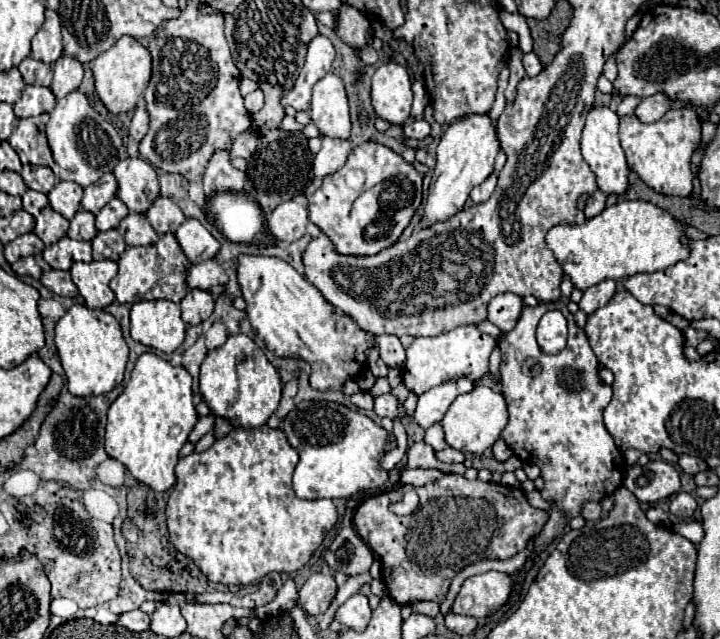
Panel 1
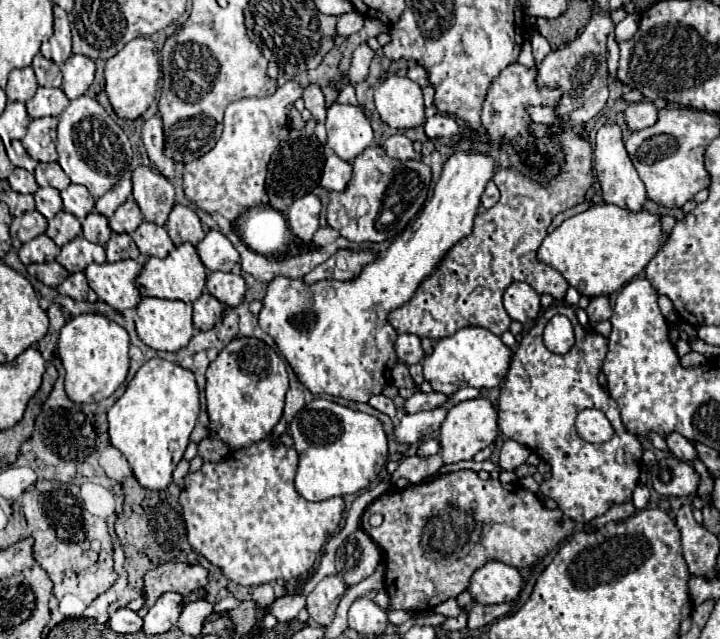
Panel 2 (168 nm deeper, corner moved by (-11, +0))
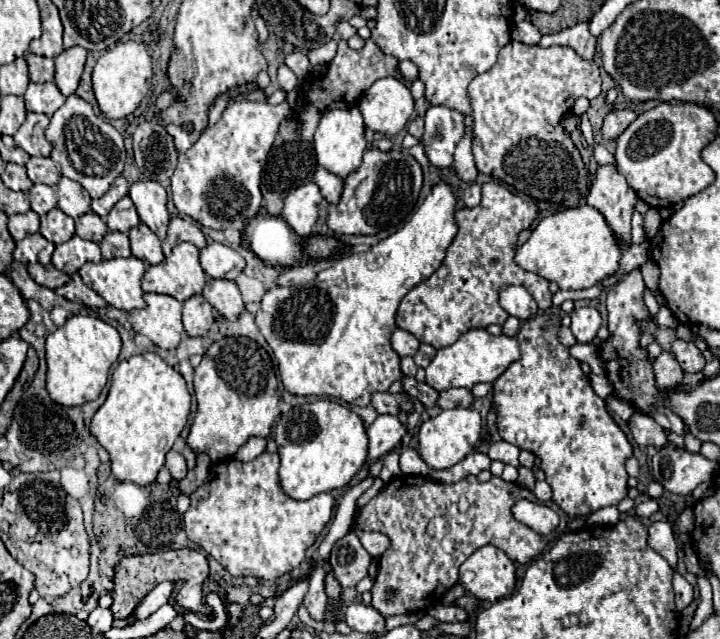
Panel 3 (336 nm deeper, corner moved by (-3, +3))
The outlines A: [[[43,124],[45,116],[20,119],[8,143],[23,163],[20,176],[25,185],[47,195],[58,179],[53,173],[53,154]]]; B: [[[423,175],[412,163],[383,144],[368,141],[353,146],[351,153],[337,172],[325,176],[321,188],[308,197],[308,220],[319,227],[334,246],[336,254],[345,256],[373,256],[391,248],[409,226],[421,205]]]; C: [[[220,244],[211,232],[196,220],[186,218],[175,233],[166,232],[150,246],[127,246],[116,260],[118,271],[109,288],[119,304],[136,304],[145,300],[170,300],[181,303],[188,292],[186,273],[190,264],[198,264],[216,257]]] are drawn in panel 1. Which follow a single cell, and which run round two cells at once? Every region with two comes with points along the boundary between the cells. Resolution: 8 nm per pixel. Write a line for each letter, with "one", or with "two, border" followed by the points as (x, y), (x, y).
A: two, border (23, 165), (33, 164), (51, 167)
B: one
C: two, border (174, 233), (173, 235), (182, 252), (192, 263)

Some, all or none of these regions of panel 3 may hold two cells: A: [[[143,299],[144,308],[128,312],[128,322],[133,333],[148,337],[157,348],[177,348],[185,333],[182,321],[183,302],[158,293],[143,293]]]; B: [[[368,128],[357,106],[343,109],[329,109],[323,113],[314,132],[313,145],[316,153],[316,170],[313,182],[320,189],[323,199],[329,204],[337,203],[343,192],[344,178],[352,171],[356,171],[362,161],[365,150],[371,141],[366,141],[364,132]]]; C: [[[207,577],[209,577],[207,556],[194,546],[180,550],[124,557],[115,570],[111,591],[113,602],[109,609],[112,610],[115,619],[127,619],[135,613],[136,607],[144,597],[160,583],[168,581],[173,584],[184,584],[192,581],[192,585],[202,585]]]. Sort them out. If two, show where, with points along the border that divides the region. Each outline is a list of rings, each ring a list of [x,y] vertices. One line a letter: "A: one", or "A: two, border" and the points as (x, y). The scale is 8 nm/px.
A: one
B: two, border (316, 166), (321, 165), (343, 178)
C: one

